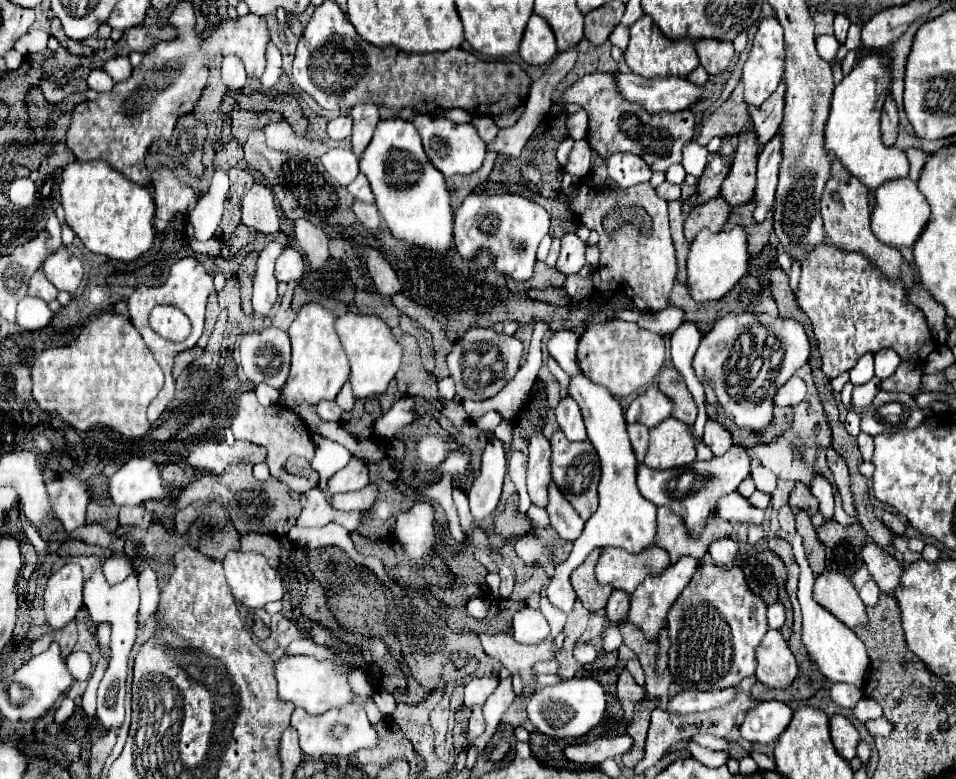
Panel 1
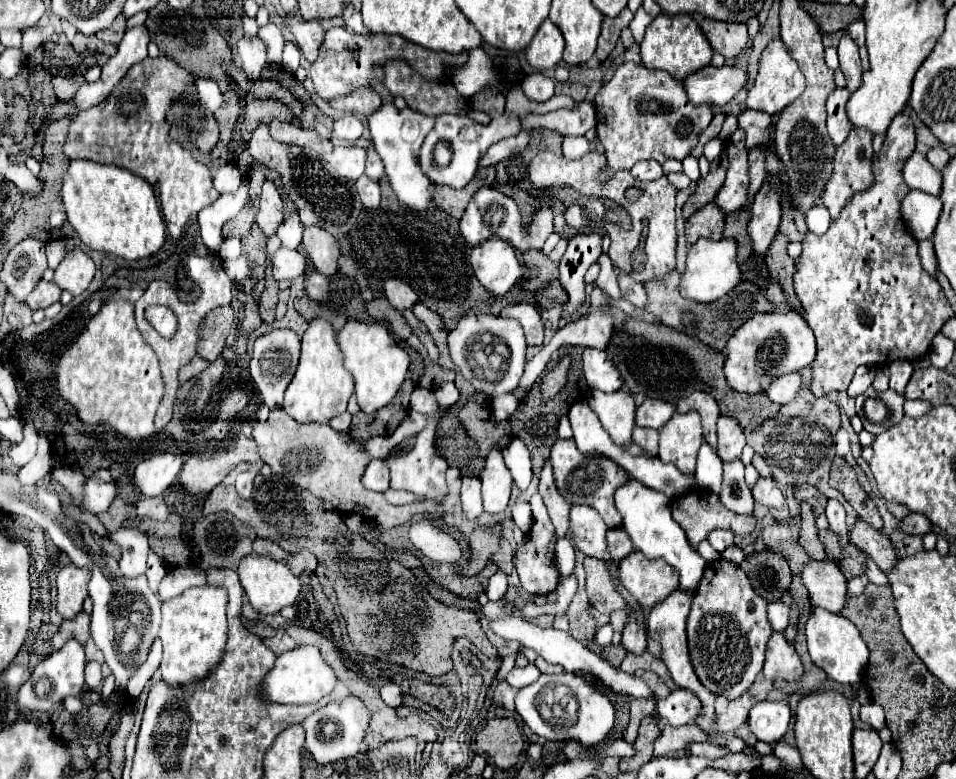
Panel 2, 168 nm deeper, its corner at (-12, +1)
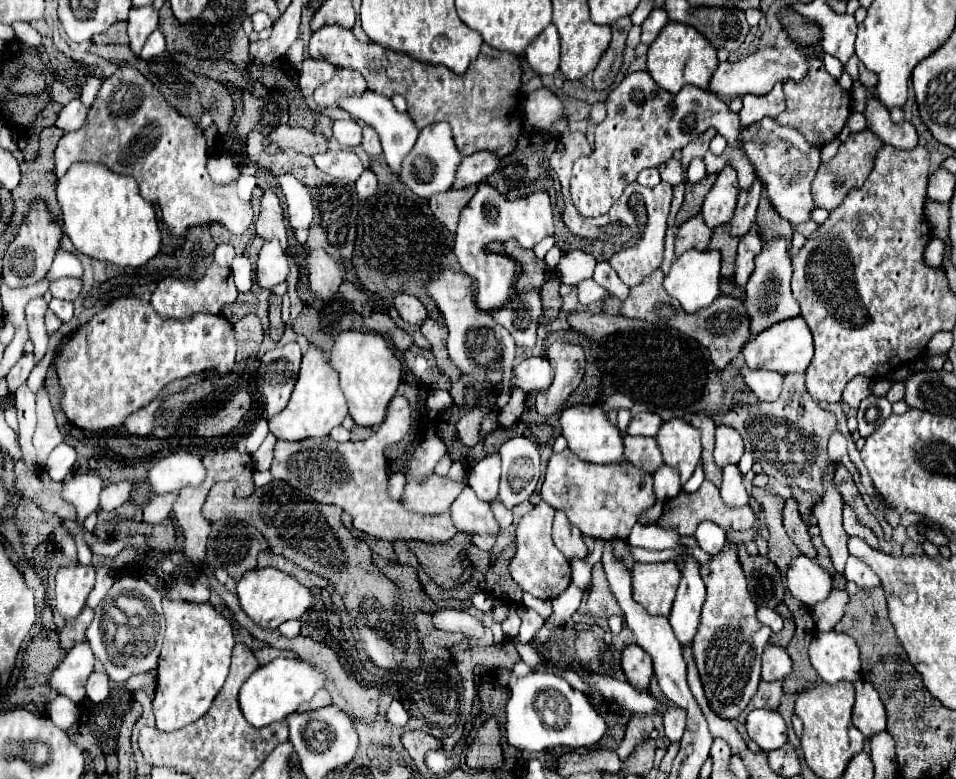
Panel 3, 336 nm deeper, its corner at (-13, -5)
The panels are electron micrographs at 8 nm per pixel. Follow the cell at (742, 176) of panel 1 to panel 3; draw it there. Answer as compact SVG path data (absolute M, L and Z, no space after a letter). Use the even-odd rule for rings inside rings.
M725 167L719 173L713 189L707 193L701 209L701 215L705 217L705 223L711 229L715 229L721 223L729 223L737 205L737 195L739 195L737 173L733 171L733 167Z

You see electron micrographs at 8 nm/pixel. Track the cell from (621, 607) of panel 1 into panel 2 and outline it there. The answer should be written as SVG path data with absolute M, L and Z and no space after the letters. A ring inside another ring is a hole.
M630 613L628 625L622 633L622 645L632 655L642 655L646 651L646 633L644 633L644 629L640 629L640 625L636 625L636 617L632 617L632 613Z

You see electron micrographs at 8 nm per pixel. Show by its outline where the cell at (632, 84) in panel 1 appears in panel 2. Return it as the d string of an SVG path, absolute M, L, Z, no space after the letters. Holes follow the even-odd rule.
M708 65L688 75L688 79L684 79L682 83L694 105L710 103L722 107L730 99L734 99L738 91L744 89L744 85L748 83L748 71L730 65L722 67Z

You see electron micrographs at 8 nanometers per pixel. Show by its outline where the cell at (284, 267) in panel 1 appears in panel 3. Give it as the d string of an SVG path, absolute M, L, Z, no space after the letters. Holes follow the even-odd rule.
M273 239L263 245L257 259L257 283L265 289L273 289L283 283L289 273L289 255Z

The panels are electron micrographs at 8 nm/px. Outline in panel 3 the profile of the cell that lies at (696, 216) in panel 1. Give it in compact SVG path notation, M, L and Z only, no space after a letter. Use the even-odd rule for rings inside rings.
M695 215L693 219L685 221L679 227L677 241L675 241L675 253L683 255L689 249L705 251L709 247L711 235L713 235L713 231L707 227L707 223L701 219L701 215Z

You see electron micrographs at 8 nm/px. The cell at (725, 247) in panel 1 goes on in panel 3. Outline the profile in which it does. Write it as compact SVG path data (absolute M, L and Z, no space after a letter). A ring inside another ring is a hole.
M691 249L683 253L671 267L665 277L665 291L675 297L687 313L695 313L699 309L709 307L721 295L721 253L719 251L697 251Z

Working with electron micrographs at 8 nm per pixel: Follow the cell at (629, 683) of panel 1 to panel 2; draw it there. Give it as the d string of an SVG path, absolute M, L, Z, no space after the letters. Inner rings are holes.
M630 699L630 723L628 723L628 729L626 729L626 733L624 733L624 741L634 743L640 721L642 721L644 717L652 715L652 713L654 713L652 701L648 701L648 699Z

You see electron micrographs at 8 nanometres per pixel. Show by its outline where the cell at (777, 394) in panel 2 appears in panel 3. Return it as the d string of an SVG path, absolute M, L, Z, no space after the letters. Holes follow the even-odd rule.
M741 367L741 375L745 377L745 383L749 389L757 395L759 401L777 401L781 395L783 387L783 375L777 371L767 371L767 369L749 369Z

